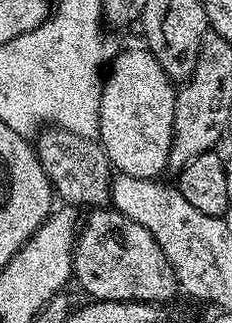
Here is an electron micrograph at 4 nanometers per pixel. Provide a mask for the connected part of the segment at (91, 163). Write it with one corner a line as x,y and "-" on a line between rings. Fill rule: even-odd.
45,127
39,131
34,147
41,167
48,175
51,186
59,199
67,205
86,206
85,208
104,208
110,201
112,167
110,158
97,139
80,136
58,127

